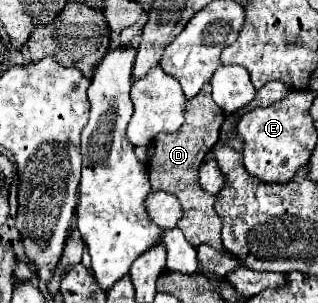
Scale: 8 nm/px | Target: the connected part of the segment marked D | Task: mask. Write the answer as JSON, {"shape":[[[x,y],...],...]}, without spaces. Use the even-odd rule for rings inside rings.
{"shape":[[[204,84],[204,88],[194,98],[188,100],[188,104],[186,104],[186,122],[182,124],[182,128],[178,132],[174,132],[174,134],[156,136],[156,140],[154,140],[156,154],[148,162],[152,192],[158,192],[158,190],[172,192],[180,200],[182,218],[180,218],[178,228],[184,232],[186,240],[192,246],[208,244],[218,252],[226,252],[226,250],[224,250],[222,238],[220,238],[220,230],[222,230],[220,216],[214,210],[216,198],[212,194],[208,194],[206,190],[202,190],[202,186],[198,182],[198,166],[200,166],[202,158],[218,142],[218,130],[220,130],[222,122],[224,122],[224,112],[212,100],[210,84]]]}

